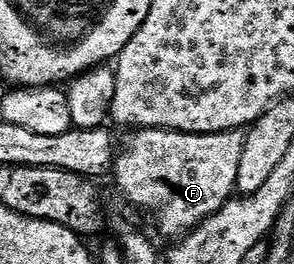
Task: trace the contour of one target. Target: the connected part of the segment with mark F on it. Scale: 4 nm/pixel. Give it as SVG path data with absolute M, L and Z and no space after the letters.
M143 127L121 140L112 164L112 176L134 207L154 218L158 231L170 241L189 235L236 195L236 172L244 154L246 131L184 133Z

